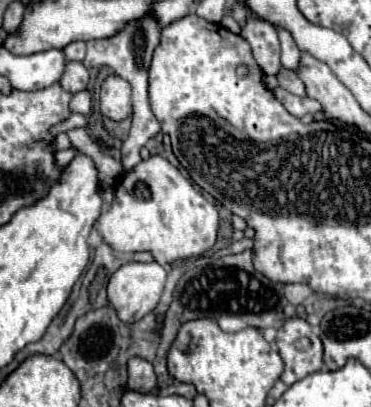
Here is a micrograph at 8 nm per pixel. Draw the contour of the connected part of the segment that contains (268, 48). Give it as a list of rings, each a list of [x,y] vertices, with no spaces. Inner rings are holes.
[[[258,16],[246,20],[246,26],[240,32],[252,46],[254,60],[260,64],[264,74],[278,74],[280,64],[280,40],[274,26]]]

